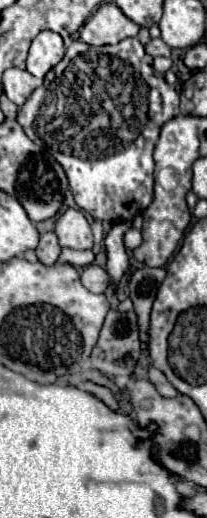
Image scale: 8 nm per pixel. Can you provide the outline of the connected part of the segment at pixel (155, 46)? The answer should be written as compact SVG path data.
M157 38L157 40L149 40L149 44L145 44L145 52L149 54L149 56L171 56L171 50L169 50L169 46L161 40L161 38Z

